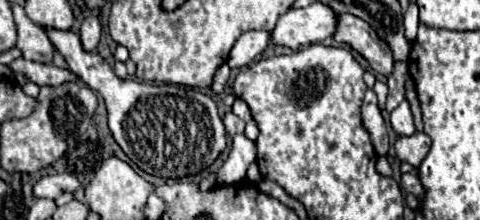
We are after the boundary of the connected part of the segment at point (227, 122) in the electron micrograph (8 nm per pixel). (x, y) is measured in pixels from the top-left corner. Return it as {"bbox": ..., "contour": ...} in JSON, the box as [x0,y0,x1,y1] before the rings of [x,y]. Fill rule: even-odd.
{"bbox":[223,112,245,134],"contour":[[[227,112],[225,116],[223,116],[223,126],[225,126],[225,130],[227,130],[227,134],[243,134],[243,130],[245,130],[245,122],[241,120],[241,118],[237,118],[233,112]]]}

